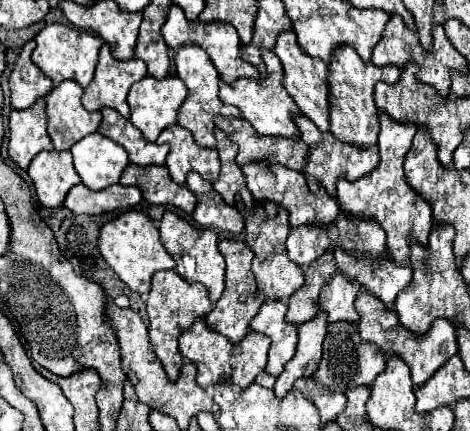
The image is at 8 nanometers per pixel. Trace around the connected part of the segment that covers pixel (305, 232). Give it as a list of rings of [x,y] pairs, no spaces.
[[[343,211],[337,215],[337,221],[333,221],[333,225],[301,225],[289,231],[287,237],[287,255],[291,261],[295,261],[299,267],[307,267],[313,259],[317,259],[319,255],[323,255],[325,251],[333,251],[335,247],[343,247],[349,253],[367,253],[367,255],[375,255],[381,257],[385,255],[387,247],[385,247],[385,231],[369,217],[359,219],[347,219],[349,215],[345,215]]]

